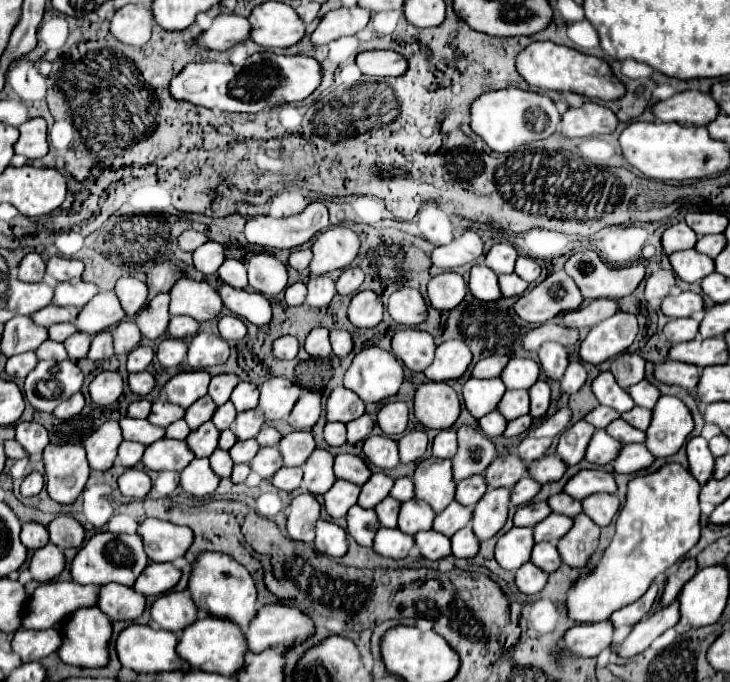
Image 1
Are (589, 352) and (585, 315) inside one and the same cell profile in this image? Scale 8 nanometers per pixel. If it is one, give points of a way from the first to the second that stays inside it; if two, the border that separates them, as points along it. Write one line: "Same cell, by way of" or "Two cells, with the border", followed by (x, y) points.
Two cells, with the border (587, 330), (592, 329), (594, 326), (597, 326), (598, 324), (600, 324), (600, 322), (607, 320), (610, 316), (613, 316), (617, 311), (619, 311)

